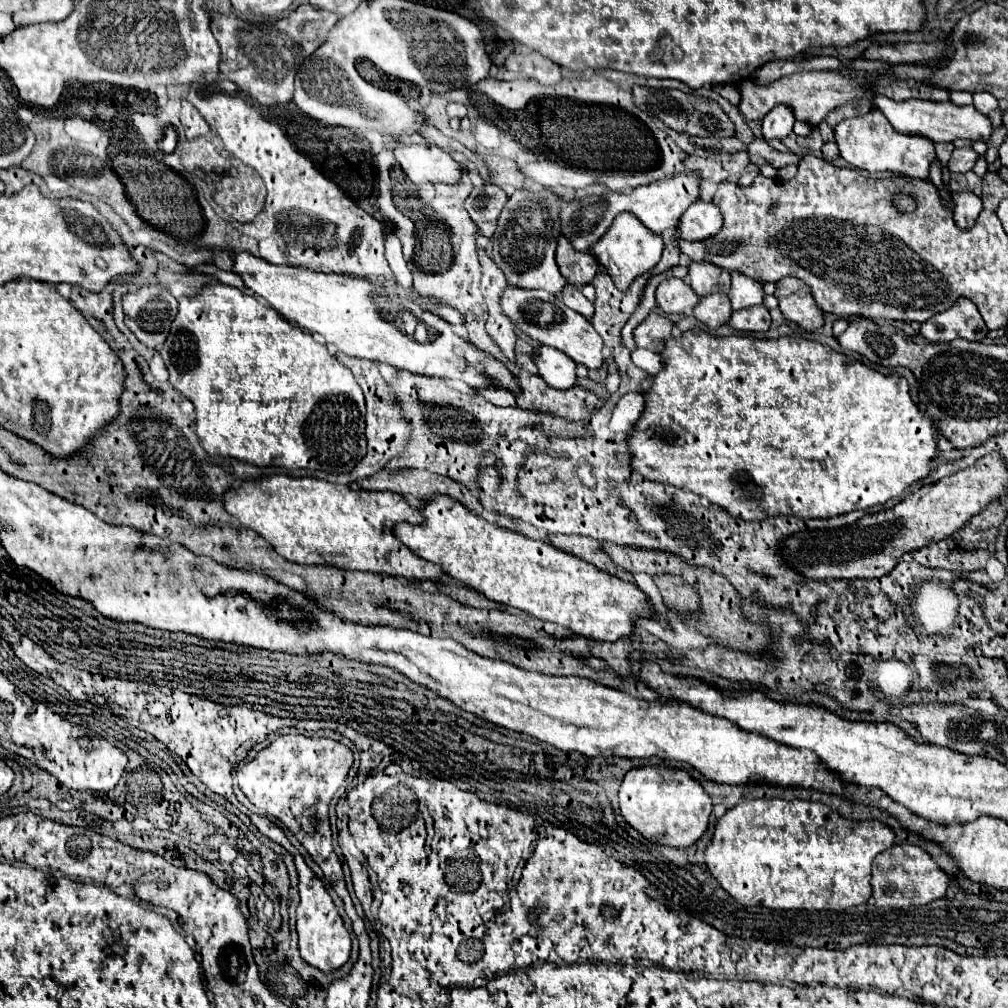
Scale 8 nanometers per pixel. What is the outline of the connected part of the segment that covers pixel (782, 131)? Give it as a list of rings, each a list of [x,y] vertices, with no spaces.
[[[773,108],[763,120],[761,120],[761,134],[765,140],[781,140],[787,138],[793,132],[795,116],[791,116],[789,108]]]

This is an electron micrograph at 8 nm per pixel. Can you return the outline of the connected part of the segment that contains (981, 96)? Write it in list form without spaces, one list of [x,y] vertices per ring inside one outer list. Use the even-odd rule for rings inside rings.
[[[975,92],[975,94],[973,94],[973,104],[975,104],[975,108],[979,108],[979,112],[983,112],[983,114],[991,114],[993,110],[999,108],[997,98],[991,96],[991,94],[987,94],[987,92]]]

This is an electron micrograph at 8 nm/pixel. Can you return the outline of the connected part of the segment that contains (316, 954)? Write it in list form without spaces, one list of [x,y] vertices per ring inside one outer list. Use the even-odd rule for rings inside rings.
[[[255,814],[253,822],[255,822],[255,826],[259,828],[259,832],[263,836],[267,836],[275,844],[281,844],[295,858],[295,866],[297,866],[297,874],[299,874],[299,896],[301,896],[301,902],[297,906],[297,934],[299,934],[301,958],[305,962],[309,962],[311,966],[315,966],[319,970],[325,970],[325,972],[341,968],[349,960],[349,954],[351,954],[351,936],[345,930],[343,920],[337,914],[335,904],[333,904],[329,892],[325,890],[323,882],[311,872],[311,868],[305,864],[303,856],[297,852],[297,848],[293,848],[293,844],[287,840],[285,832],[279,826],[275,826],[269,818],[259,816],[259,814]],[[303,884],[315,884],[315,892],[303,892]]]

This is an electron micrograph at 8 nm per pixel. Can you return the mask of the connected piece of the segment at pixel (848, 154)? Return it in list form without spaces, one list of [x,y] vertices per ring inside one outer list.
[[[877,108],[861,116],[841,120],[835,126],[835,142],[841,150],[841,156],[851,166],[859,170],[869,170],[869,172],[893,172],[903,178],[929,180],[929,166],[937,158],[935,144],[929,138],[897,132]]]

